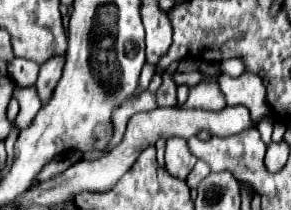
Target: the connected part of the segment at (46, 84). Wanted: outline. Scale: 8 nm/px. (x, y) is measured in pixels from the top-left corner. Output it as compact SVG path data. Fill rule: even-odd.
M53 57L51 61L47 61L47 65L41 65L39 79L37 79L37 83L35 83L35 89L37 89L37 95L39 95L39 99L41 99L41 105L47 105L47 101L49 101L51 95L53 95L55 85L57 85L59 79L61 79L63 61L65 61L65 57Z

